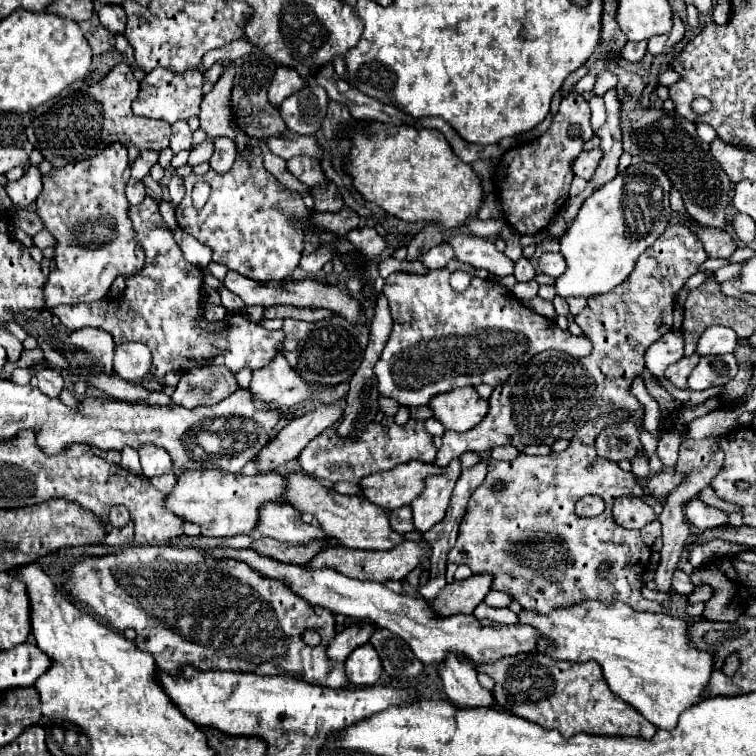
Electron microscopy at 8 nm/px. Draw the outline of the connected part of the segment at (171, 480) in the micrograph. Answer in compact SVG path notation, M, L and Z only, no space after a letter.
M164 474L164 476L158 476L158 478L148 478L148 480L150 480L150 484L154 484L164 494L170 494L174 484L176 484L176 476L174 474Z

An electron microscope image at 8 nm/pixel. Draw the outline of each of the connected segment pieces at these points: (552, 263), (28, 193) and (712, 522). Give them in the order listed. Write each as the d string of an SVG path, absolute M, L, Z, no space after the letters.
M544 252L544 254L538 258L538 268L540 268L544 274L556 278L556 276L560 276L560 274L566 270L566 262L564 262L564 258L562 258L560 252L558 252L558 254L554 254L554 252Z
M30 166L20 180L6 184L6 192L8 192L8 196L16 208L28 208L30 204L36 202L38 194L42 192L40 170L36 166Z
M698 496L690 498L684 506L684 514L686 514L686 520L690 524L694 524L696 528L700 530L708 530L708 528L718 528L722 524L728 522L726 514L714 506L708 506L704 504Z

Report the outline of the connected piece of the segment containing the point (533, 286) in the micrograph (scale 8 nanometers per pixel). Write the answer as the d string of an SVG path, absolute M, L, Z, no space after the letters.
M530 280L530 282L518 282L518 284L512 288L512 294L514 294L518 300L528 302L528 300L532 300L532 298L538 296L538 284L536 284L534 280Z

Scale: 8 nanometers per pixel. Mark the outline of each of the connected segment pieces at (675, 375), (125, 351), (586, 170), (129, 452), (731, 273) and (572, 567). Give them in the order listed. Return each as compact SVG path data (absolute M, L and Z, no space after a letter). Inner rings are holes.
M698 354L690 356L690 358L682 358L682 360L680 360L680 362L676 362L674 366L668 366L664 376L666 376L674 386L678 386L678 388L686 390L686 388L688 388L688 382L686 382L686 380L688 380L690 372L696 368L698 360L700 360L700 356L698 356Z
M126 342L116 346L114 370L118 378L124 378L128 382L142 382L150 374L150 366L152 354L144 344Z
M594 148L590 152L582 152L574 162L574 174L588 180L590 176L594 176L594 170L598 168L600 160L602 160L602 150L600 148Z
M126 446L122 450L122 462L120 462L128 472L134 472L138 476L142 476L142 466L140 466L140 458L138 458L138 452L130 446Z
M730 264L724 266L715 271L715 280L720 284L730 280L736 277L736 274L740 272L740 268L742 268L742 264Z
M624 412L586 422L564 452L550 452L548 456L528 456L520 452L512 462L488 460L486 480L474 490L468 502L468 510L460 522L458 540L448 554L448 562L458 566L466 564L474 574L492 574L492 588L516 598L524 610L534 610L540 614L548 614L564 606L574 606L584 600L602 600L606 604L620 600L630 604L634 610L662 612L656 602L650 602L640 594L640 574L648 570L652 544L660 536L660 520L646 524L642 530L626 530L614 522L612 504L620 496L638 496L658 514L662 512L663 506L646 496L632 472L620 470L618 464L600 458L594 450L594 438L602 426L610 426L620 420L624 420ZM496 484L504 484L502 490L496 490ZM588 494L596 494L606 502L606 510L596 518L580 518L574 512L576 502ZM602 564L608 564L604 578L600 574Z

